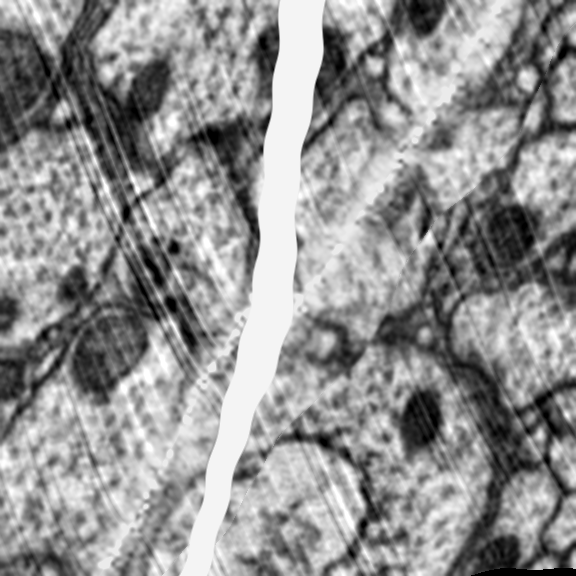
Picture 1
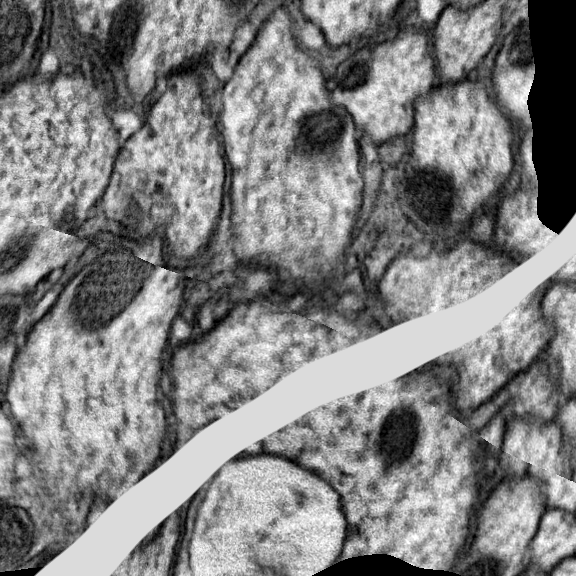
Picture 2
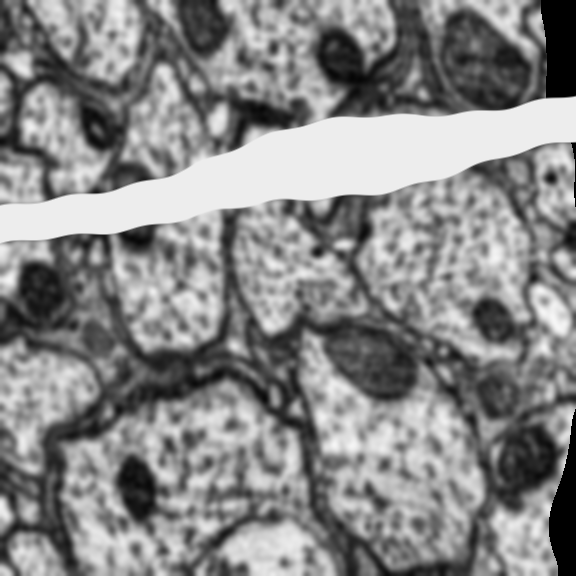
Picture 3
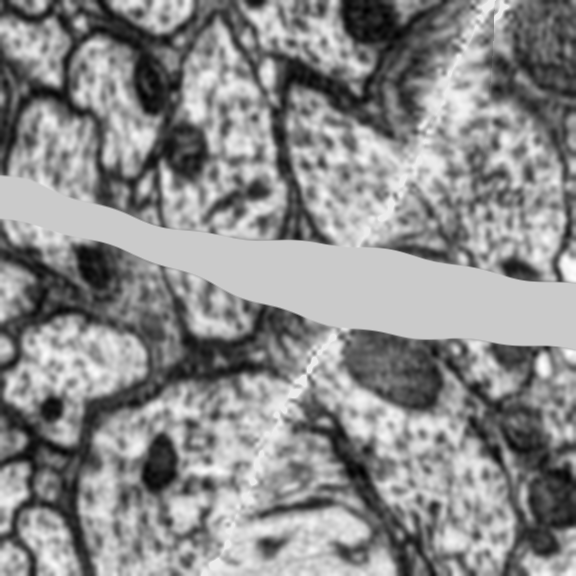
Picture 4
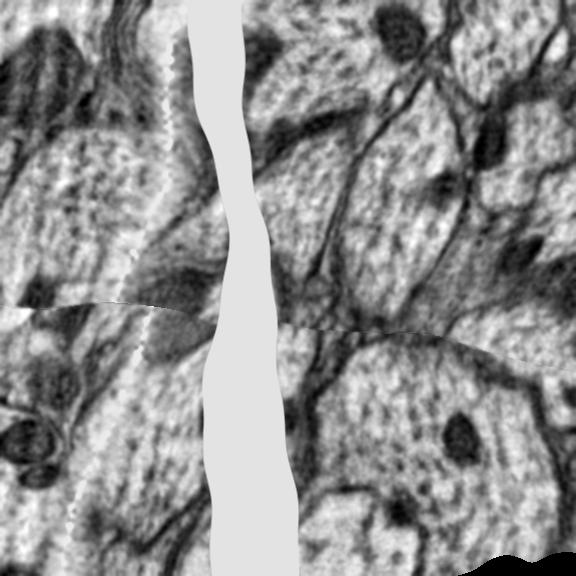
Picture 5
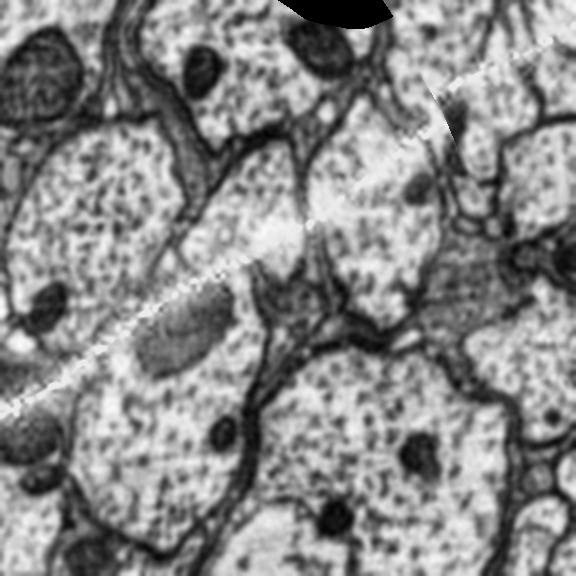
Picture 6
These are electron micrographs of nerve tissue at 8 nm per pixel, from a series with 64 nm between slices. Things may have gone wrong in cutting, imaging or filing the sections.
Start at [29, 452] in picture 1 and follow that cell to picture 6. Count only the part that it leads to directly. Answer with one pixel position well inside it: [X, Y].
[156, 445]

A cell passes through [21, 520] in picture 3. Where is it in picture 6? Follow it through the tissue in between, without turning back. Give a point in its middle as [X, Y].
[539, 479]

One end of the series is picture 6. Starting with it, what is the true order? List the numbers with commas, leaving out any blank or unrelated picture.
6, 5, 4, 3, 2, 1

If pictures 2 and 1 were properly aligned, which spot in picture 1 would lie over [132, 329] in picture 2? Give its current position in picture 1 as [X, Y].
[141, 387]

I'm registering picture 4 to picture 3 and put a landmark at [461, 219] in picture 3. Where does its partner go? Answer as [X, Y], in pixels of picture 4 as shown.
[509, 175]

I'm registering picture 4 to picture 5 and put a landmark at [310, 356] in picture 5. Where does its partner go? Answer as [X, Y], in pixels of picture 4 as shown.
[320, 403]

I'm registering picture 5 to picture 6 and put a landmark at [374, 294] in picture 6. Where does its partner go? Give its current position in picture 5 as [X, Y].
[380, 280]

